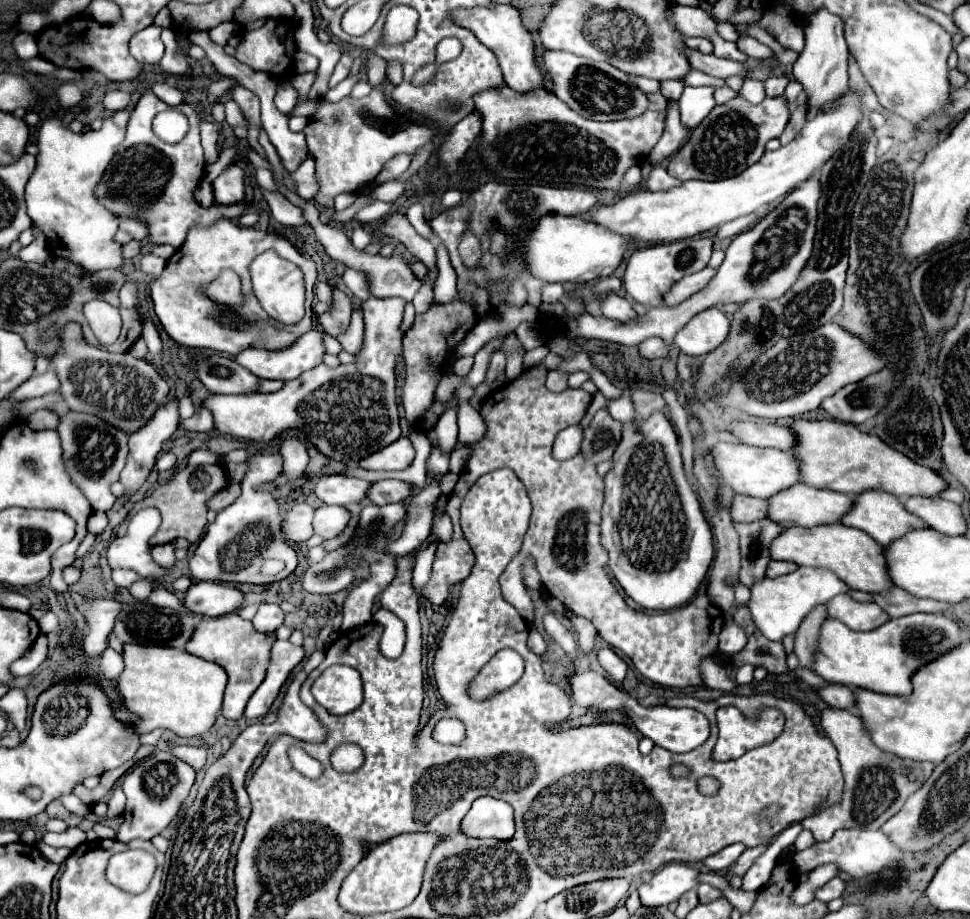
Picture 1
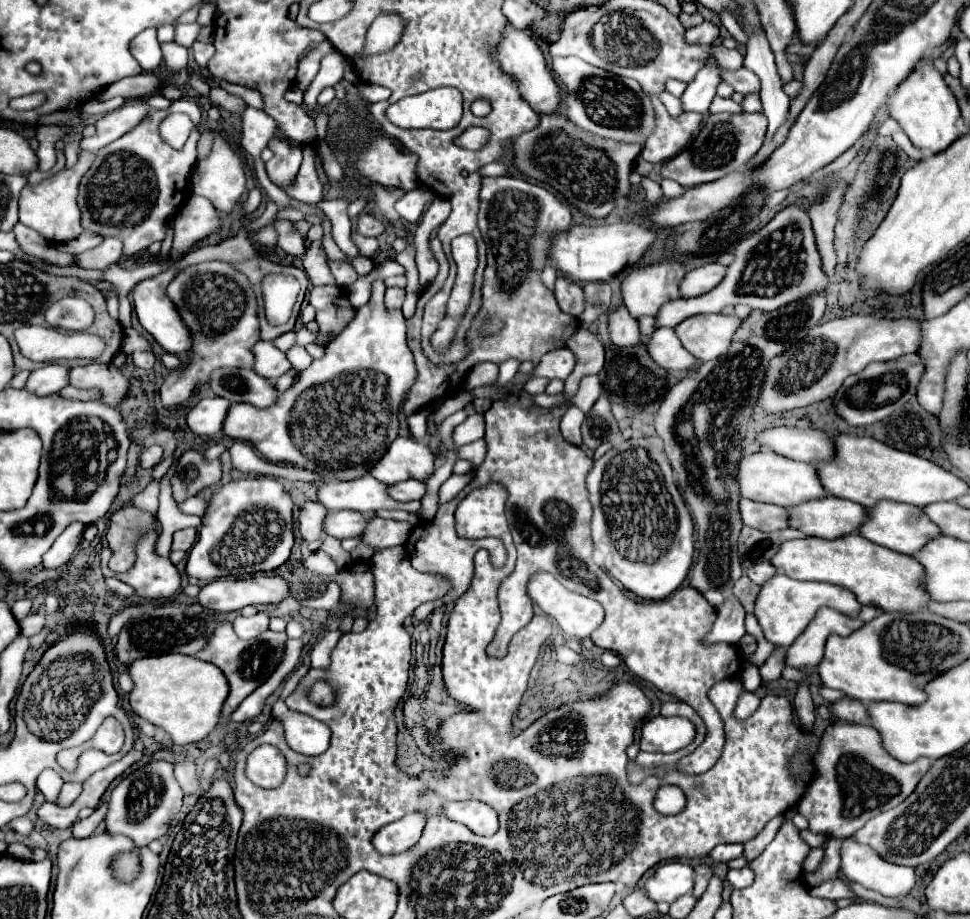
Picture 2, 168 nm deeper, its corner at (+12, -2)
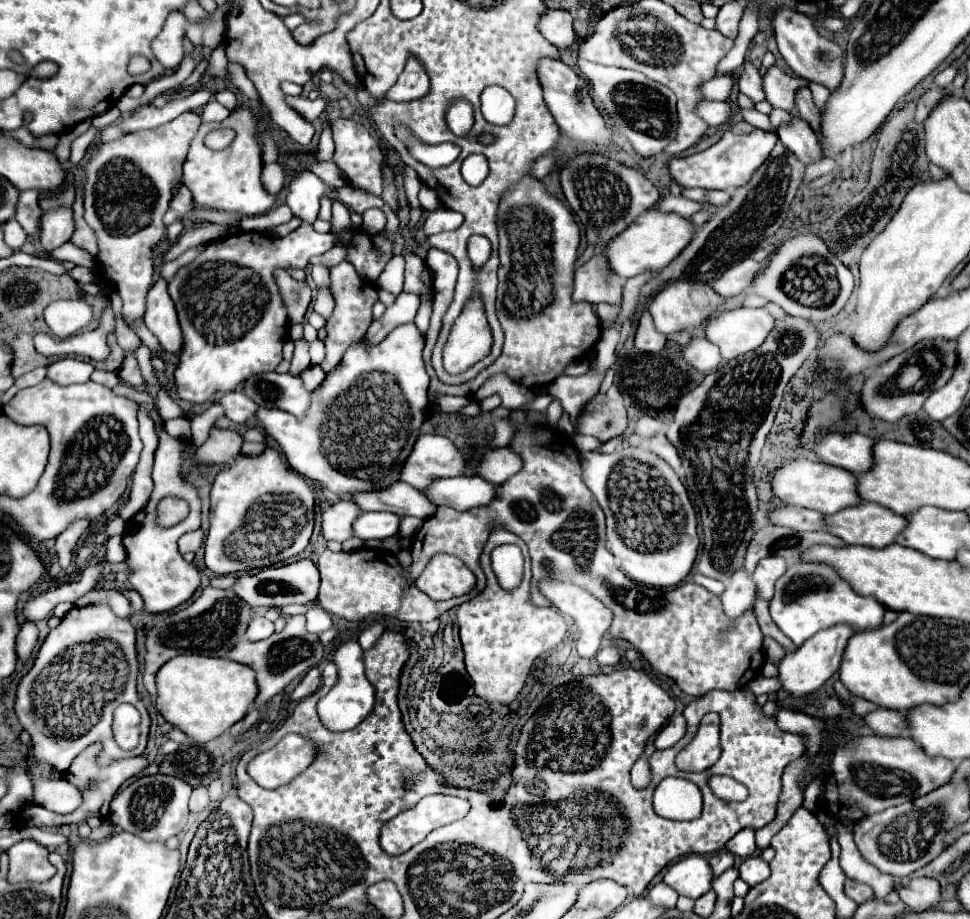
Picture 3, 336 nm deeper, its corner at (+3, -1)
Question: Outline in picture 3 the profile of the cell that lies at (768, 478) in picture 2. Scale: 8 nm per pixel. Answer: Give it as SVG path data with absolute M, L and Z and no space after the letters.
M793 460L785 464L783 468L777 470L773 478L773 492L779 496L783 502L799 508L813 508L825 516L835 514L843 508L857 506L861 502L859 492L857 492L857 476L851 474L849 470L823 464L823 462L811 462L811 460Z

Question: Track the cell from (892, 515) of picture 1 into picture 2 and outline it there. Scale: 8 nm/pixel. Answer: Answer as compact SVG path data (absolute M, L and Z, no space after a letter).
M880 501L880 503L876 503L876 507L868 509L868 519L864 519L858 533L876 545L888 547L896 553L912 555L912 553L920 551L920 547L924 547L926 541L938 537L940 529L916 505L906 505L906 503L898 503L898 501Z

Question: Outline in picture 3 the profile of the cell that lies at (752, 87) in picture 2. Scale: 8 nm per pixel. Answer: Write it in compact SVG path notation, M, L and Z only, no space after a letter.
M773 66L765 78L765 94L767 94L767 102L771 102L773 108L781 108L787 112L797 112L795 106L795 96L803 86L809 86L807 80L803 78L795 78L785 74L781 68Z

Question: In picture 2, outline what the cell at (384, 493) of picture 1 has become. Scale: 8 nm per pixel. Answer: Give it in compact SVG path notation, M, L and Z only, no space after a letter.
M416 479L400 481L400 483L388 487L388 495L392 495L392 499L396 499L396 501L414 501L414 499L422 499L424 493L426 493L424 483L422 483L422 481L416 481Z

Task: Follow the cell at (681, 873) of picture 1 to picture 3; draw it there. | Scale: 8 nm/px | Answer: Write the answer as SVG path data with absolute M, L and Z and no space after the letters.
M685 856L667 870L663 880L681 896L695 900L711 890L713 870L705 856Z

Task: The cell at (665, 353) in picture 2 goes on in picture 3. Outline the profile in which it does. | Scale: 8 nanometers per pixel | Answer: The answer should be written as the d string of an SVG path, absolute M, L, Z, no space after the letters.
M693 338L689 346L683 348L683 358L697 368L703 374L711 374L713 370L717 370L717 366L723 362L717 346L713 346L709 340L705 338Z

